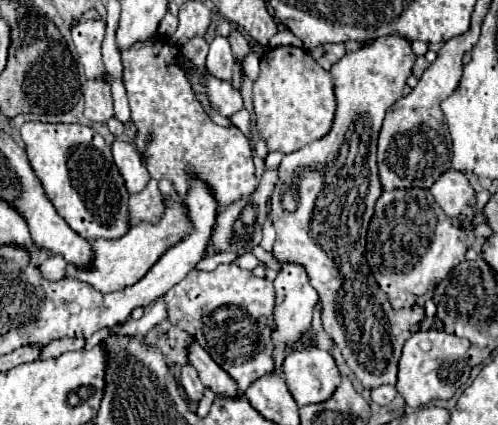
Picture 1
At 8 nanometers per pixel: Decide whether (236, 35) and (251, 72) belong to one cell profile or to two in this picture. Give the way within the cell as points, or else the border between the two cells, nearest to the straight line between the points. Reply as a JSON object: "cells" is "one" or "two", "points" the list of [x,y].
{"cells":"two","points":[[241,63],[247,57],[247,54],[250,54],[251,52]]}

